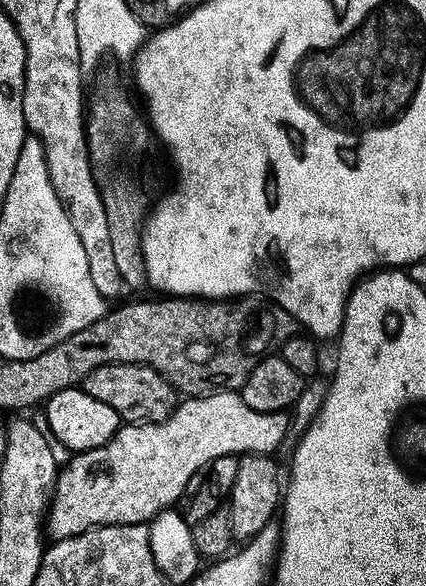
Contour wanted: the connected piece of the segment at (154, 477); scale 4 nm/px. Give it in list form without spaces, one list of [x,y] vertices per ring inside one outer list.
[[[216,392],[204,396],[195,396],[186,398],[179,403],[178,409],[174,411],[173,416],[169,416],[162,424],[131,424],[119,428],[117,434],[112,437],[104,446],[100,446],[91,452],[79,452],[65,465],[58,473],[58,482],[54,485],[52,499],[48,505],[48,532],[54,535],[55,541],[71,540],[77,536],[83,536],[85,532],[89,532],[91,528],[107,528],[108,526],[116,526],[117,524],[145,524],[149,525],[153,522],[161,512],[171,511],[175,507],[174,504],[186,492],[186,487],[194,480],[197,472],[204,473],[214,463],[214,460],[224,458],[225,456],[235,456],[241,458],[247,454],[252,456],[270,456],[281,446],[292,432],[292,420],[287,413],[284,412],[257,412],[252,410],[252,406],[248,406],[242,401],[241,395],[236,392]]]

